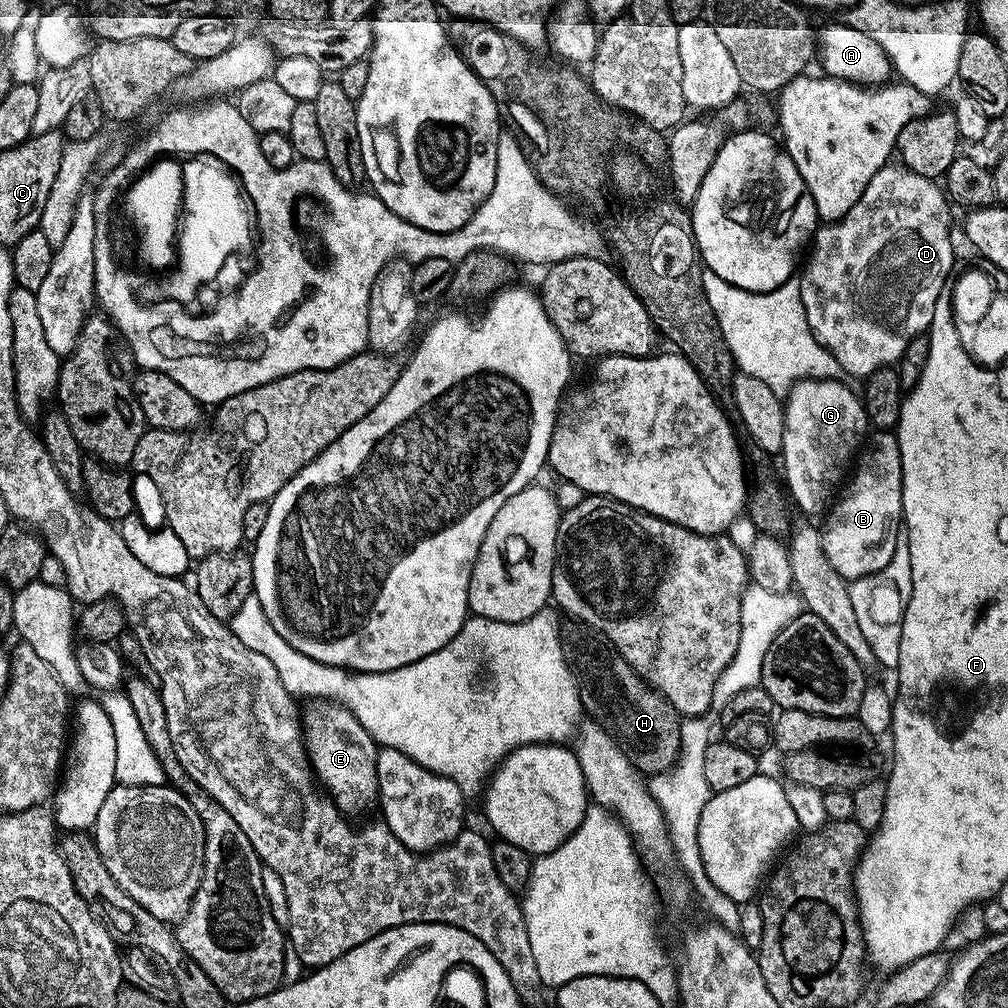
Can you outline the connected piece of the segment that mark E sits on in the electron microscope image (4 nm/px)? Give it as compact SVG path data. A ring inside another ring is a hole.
M323 698L313 699L309 704L312 705L308 709L305 707L302 712L302 736L310 753L310 764L317 781L326 789L336 807L345 814L360 812L367 804L375 805L378 800L376 741L364 729L362 722L358 722L354 713L343 704Z

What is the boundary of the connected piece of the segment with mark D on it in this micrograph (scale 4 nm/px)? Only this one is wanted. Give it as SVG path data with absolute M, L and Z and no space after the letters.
M903 166L892 167L876 171L866 190L862 190L862 198L850 206L841 220L817 227L807 253L808 265L804 276L799 277L806 322L817 342L840 363L845 373L859 378L895 365L912 339L931 329L938 294L942 294L942 286L954 266L952 236L948 233L950 201L943 187Z

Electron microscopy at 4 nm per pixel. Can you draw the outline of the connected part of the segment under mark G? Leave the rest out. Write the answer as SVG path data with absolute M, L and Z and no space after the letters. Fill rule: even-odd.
M840 378L800 380L792 385L783 401L782 480L791 503L795 507L797 504L808 518L816 518L812 516L823 513L833 503L870 428L863 399L857 393L855 396L842 381Z

